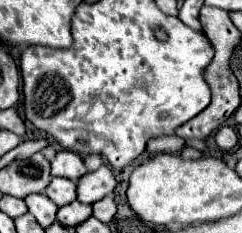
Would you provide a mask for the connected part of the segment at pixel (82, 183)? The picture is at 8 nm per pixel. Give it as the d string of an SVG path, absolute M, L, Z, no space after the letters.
M108 166L98 168L96 172L88 172L78 180L78 200L86 204L94 204L106 194L112 194L116 188L114 174Z

